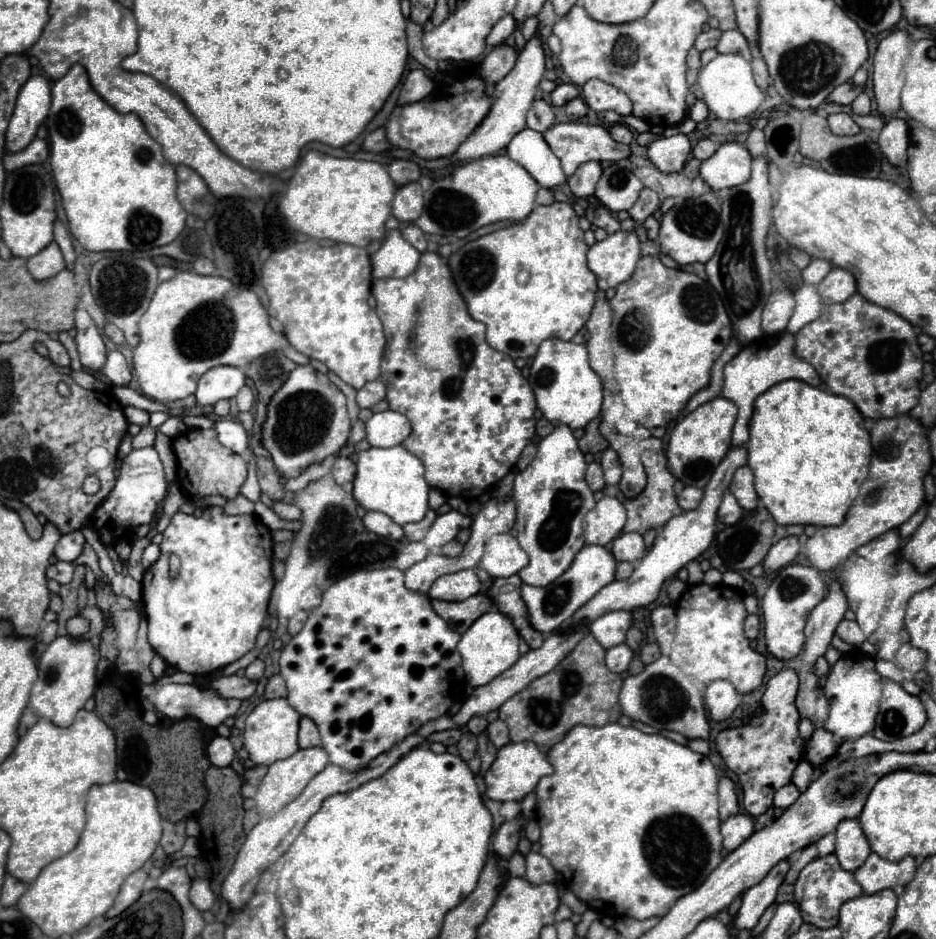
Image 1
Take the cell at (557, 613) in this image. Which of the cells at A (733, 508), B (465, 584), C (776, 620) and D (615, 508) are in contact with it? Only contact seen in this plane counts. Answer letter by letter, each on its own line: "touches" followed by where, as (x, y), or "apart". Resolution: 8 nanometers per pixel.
A: apart
B: apart
C: apart
D: touches (596, 544)

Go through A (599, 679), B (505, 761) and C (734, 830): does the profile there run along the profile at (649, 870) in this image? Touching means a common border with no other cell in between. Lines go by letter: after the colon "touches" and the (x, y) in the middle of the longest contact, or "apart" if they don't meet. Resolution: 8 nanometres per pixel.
A: touches (577, 725)
B: touches (545, 775)
C: touches (721, 834)

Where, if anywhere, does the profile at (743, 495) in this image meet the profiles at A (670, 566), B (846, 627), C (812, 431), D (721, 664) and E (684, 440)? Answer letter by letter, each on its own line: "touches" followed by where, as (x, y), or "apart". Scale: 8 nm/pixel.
A: touches (733, 474)
B: apart
C: touches (753, 483)
D: apart
E: apart

